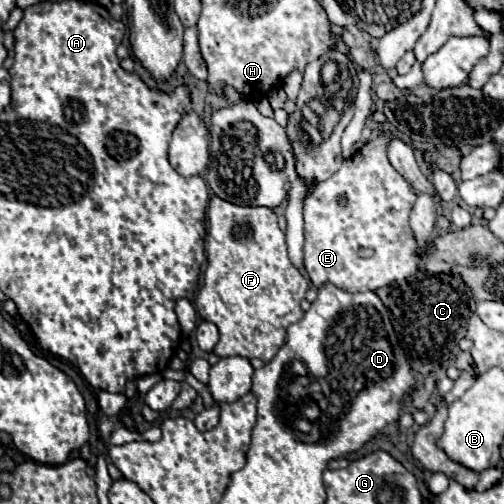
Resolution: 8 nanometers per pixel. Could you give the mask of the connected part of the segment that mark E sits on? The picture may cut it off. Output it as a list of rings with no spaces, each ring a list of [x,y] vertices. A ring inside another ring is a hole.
[[[378,134],[374,140],[366,142],[362,150],[342,162],[336,174],[316,184],[312,194],[304,200],[304,266],[314,286],[332,282],[348,292],[360,292],[376,290],[388,282],[416,274],[416,240],[408,224],[412,204],[416,202],[416,192],[388,162],[386,144],[388,138],[384,138],[384,134]],[[340,196],[348,198],[346,206],[340,206]]]

